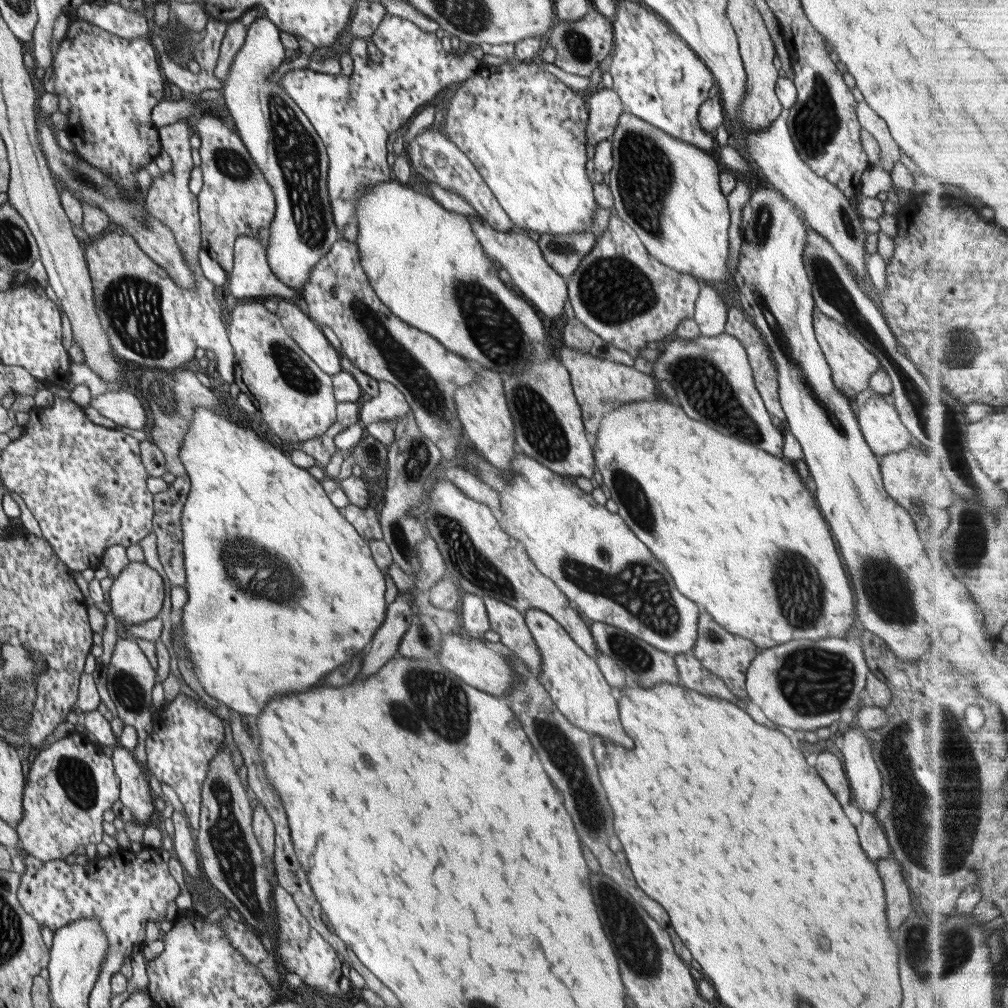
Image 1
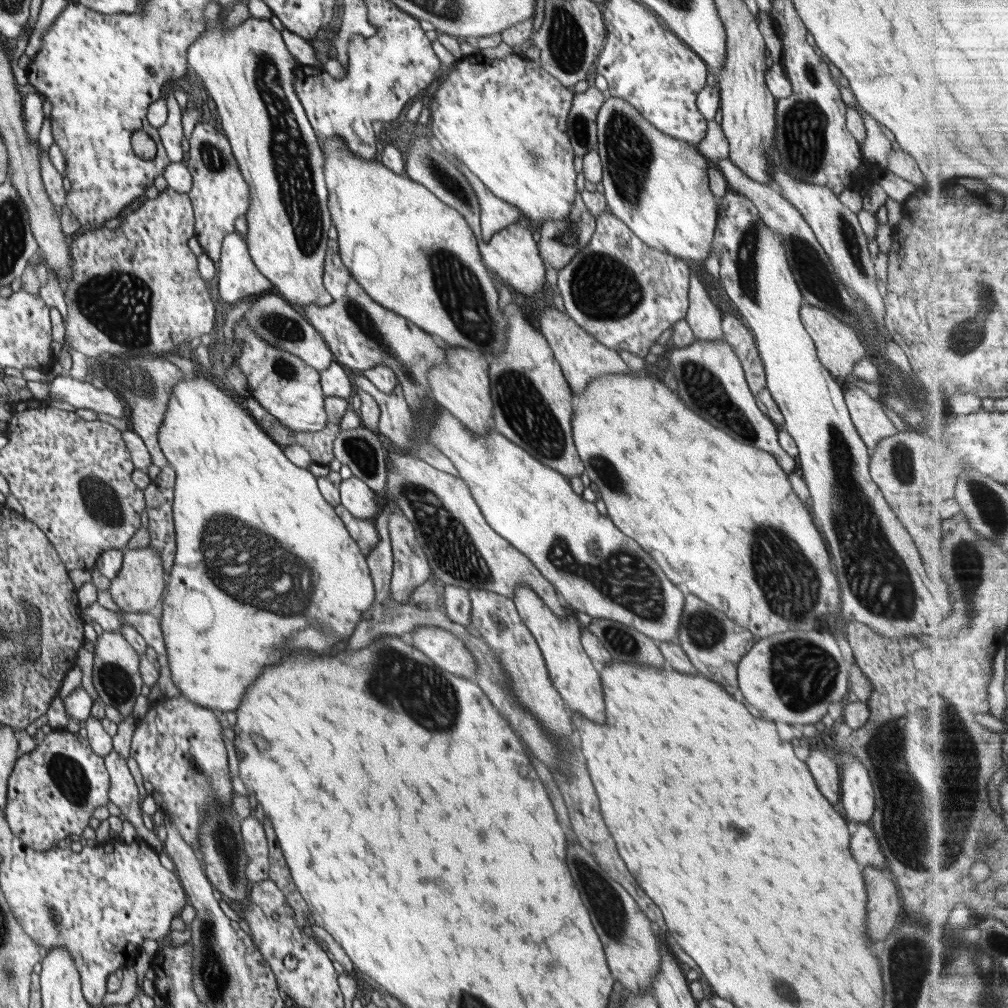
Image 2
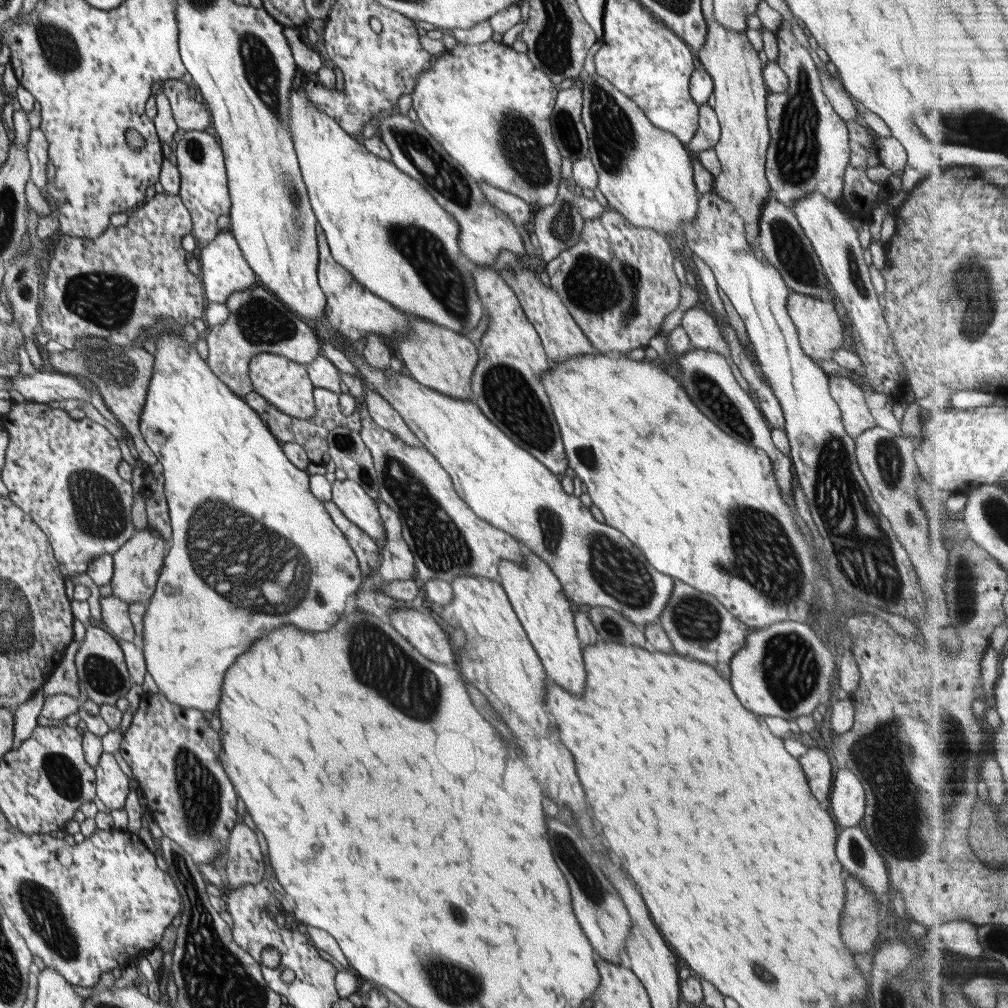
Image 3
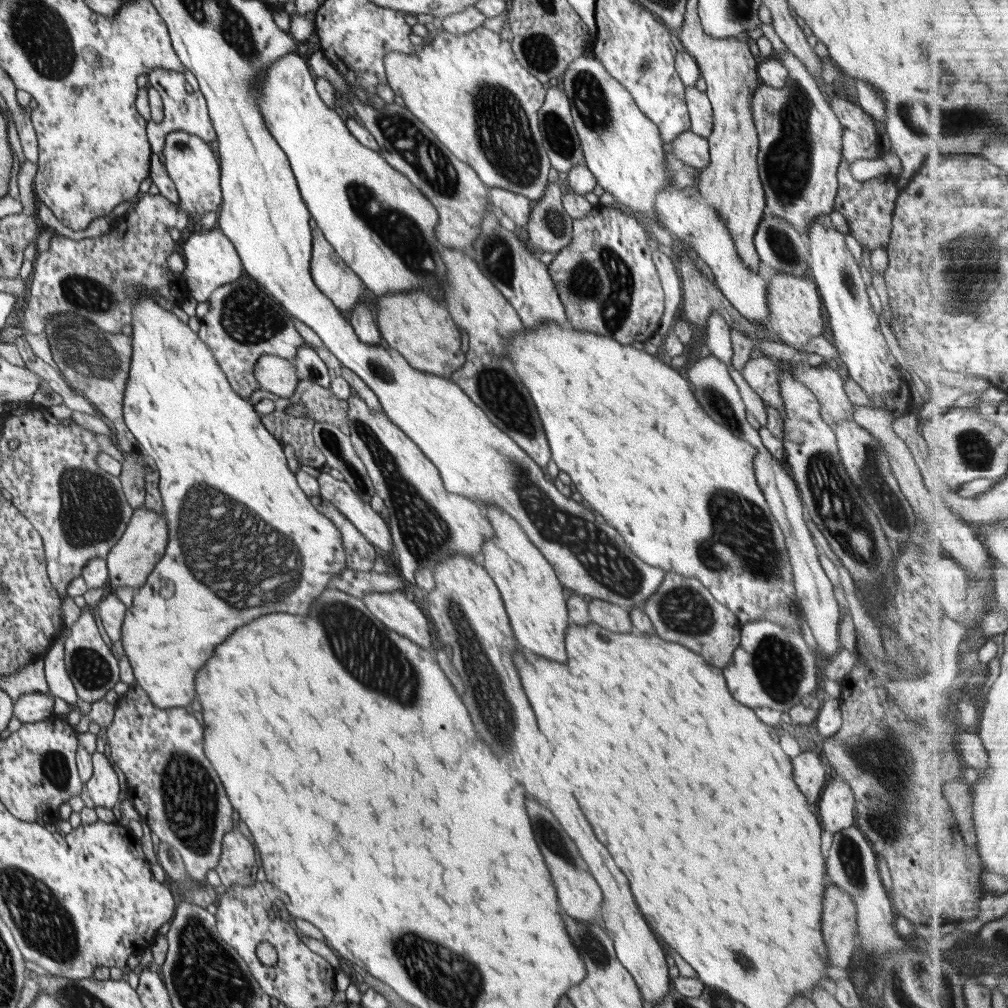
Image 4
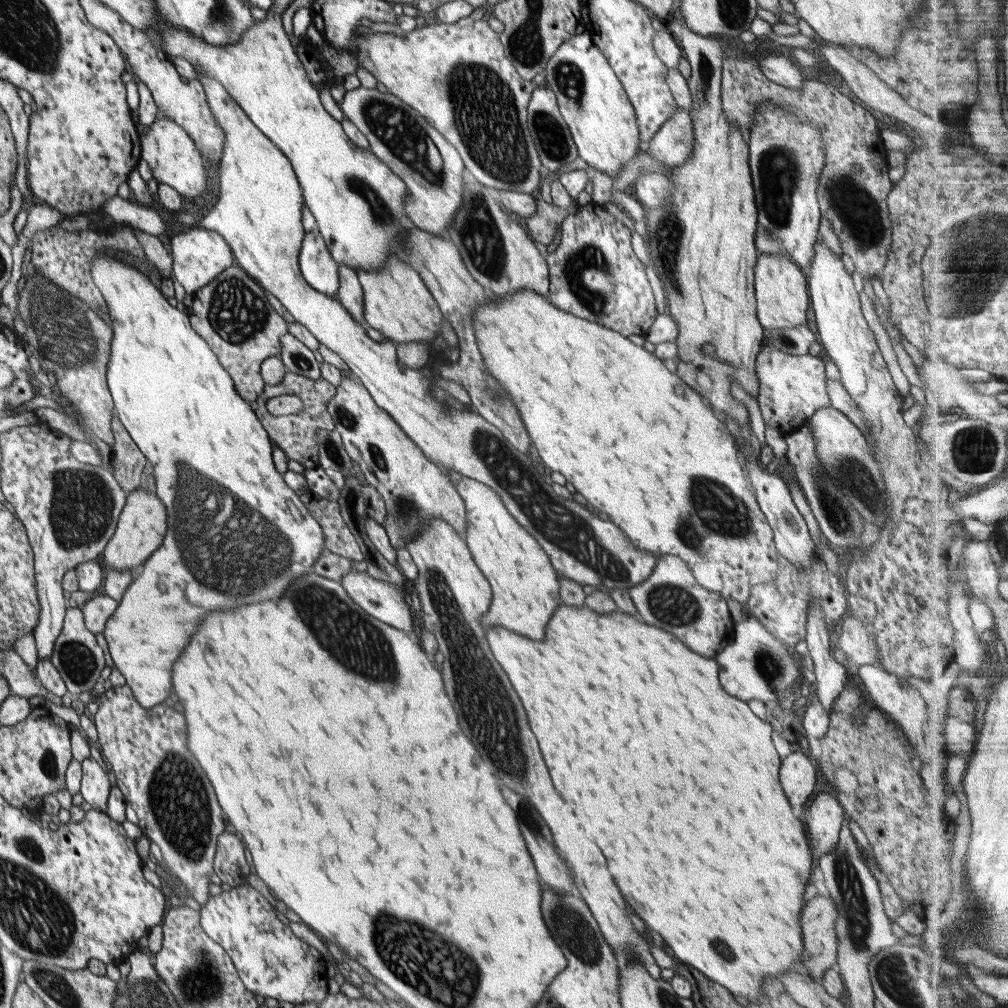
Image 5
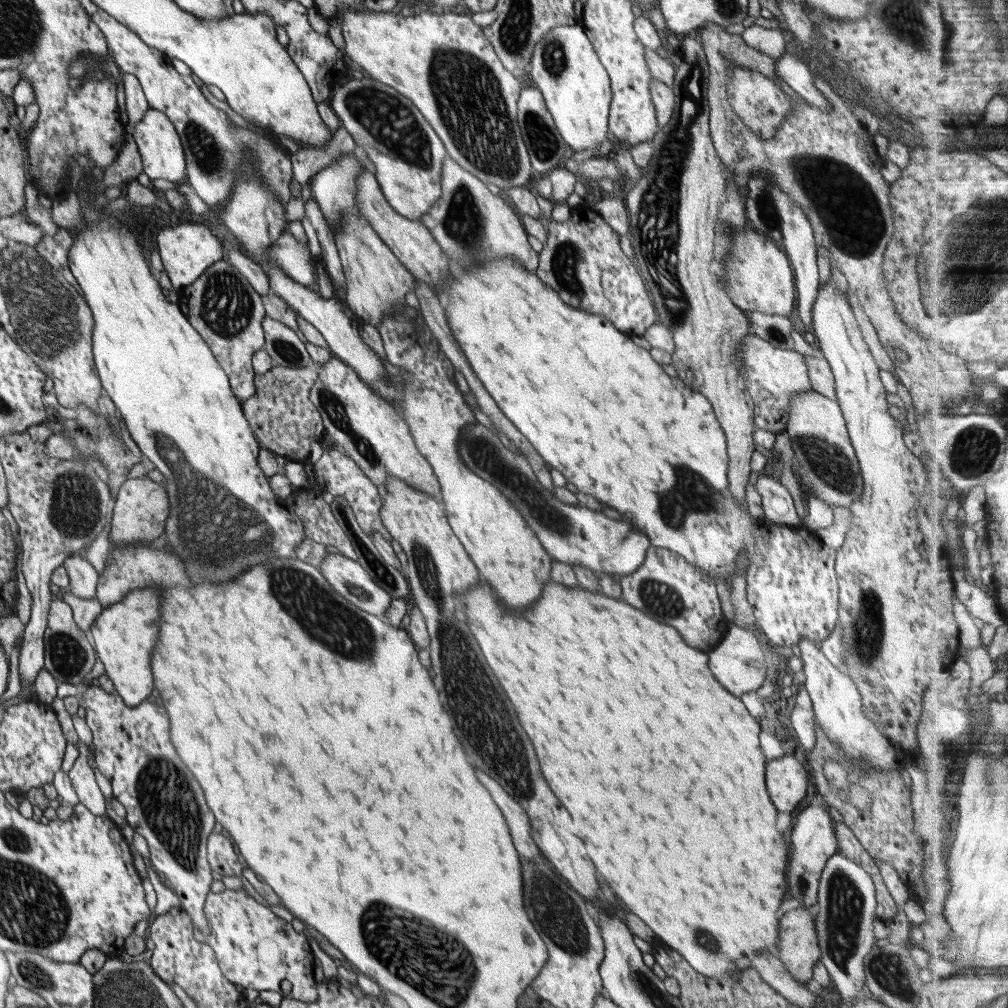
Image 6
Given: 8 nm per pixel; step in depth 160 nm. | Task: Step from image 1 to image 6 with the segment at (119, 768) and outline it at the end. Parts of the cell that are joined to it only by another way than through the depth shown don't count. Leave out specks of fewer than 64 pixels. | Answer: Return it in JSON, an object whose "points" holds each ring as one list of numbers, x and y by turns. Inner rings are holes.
{"points":[[79,742,80,753,72,769,68,770,72,786,77,792,79,802,85,804,96,816,104,815,106,800,96,783,94,769,88,764,89,750,84,742]]}

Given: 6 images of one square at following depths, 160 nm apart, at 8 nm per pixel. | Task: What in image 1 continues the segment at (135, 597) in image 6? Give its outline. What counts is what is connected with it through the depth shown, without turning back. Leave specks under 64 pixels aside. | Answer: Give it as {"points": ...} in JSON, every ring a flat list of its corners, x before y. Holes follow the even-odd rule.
{"points":[[195,406,194,418,189,425,191,428,185,434,180,449,182,464,191,478,190,493,188,493,188,499,184,503,182,517,180,517,188,602,179,616,179,625,182,626,183,641,189,650,192,669,202,688,220,704,226,704,241,715,254,719,263,711,271,698,280,696,280,694,289,694,289,692,308,690,310,686,322,682,322,678,334,672,340,664,348,662,348,658,360,654,366,646,369,648,373,636,386,617,388,605,384,599,386,580,370,552,368,541,360,536,354,526,344,518,341,511,332,505,321,486,321,481,310,475,307,469,296,466,290,457,286,457,286,451,281,451,268,441,264,441,252,429,238,425,221,415,220,412,214,412,209,408]]}

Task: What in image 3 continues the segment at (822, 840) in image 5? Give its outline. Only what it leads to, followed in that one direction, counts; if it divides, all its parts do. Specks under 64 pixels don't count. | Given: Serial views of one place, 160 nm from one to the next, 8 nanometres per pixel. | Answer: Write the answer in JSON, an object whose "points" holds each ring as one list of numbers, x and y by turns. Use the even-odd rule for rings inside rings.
{"points":[[841,767,830,795,830,813,838,826,856,827,864,818,866,793,854,772]]}

